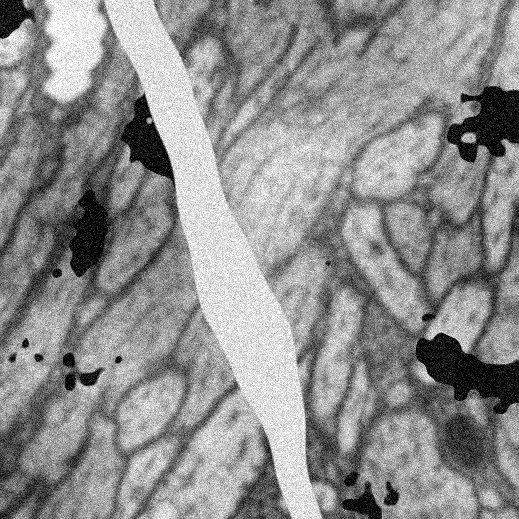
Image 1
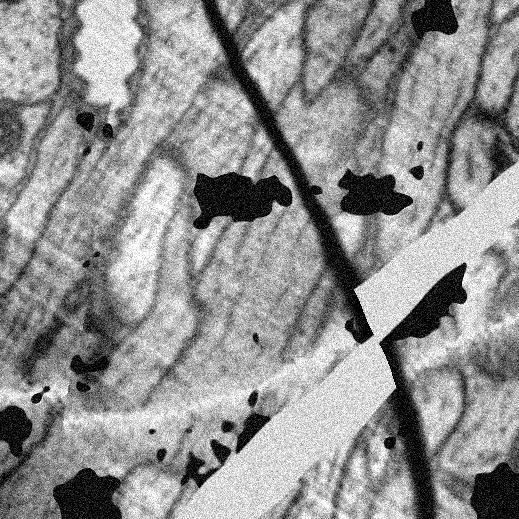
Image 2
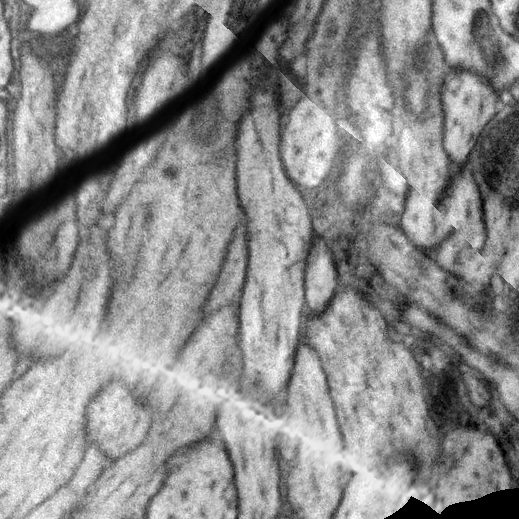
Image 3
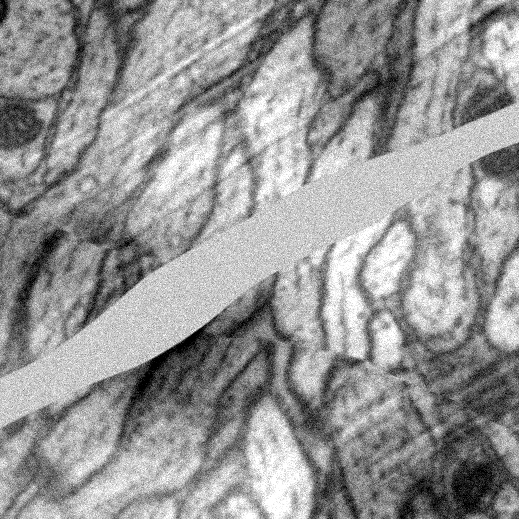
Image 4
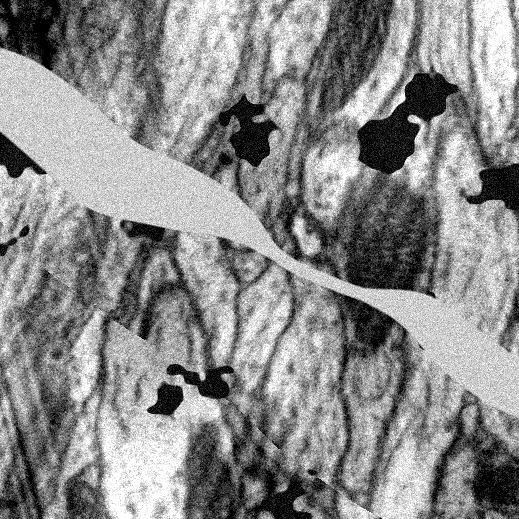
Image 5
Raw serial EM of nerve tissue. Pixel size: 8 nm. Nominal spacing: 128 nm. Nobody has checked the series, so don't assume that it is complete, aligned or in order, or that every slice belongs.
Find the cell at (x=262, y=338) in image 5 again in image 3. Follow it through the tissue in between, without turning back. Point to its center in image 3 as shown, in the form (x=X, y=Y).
(x=309, y=143)

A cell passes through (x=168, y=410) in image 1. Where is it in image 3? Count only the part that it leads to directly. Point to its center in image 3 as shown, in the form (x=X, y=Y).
(x=117, y=423)

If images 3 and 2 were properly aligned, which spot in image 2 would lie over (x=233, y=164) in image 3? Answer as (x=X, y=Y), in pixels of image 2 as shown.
(x=293, y=261)

